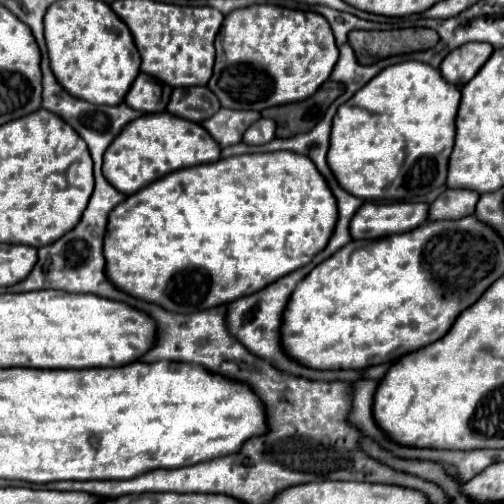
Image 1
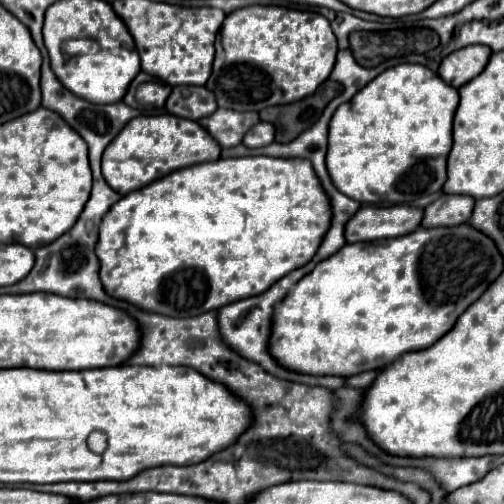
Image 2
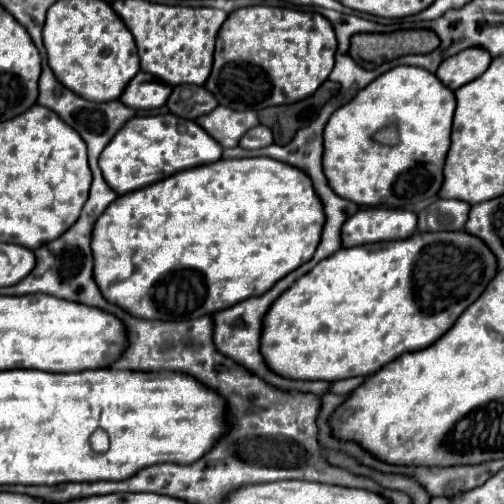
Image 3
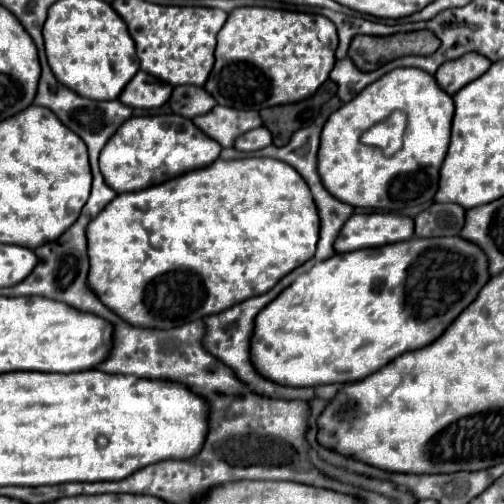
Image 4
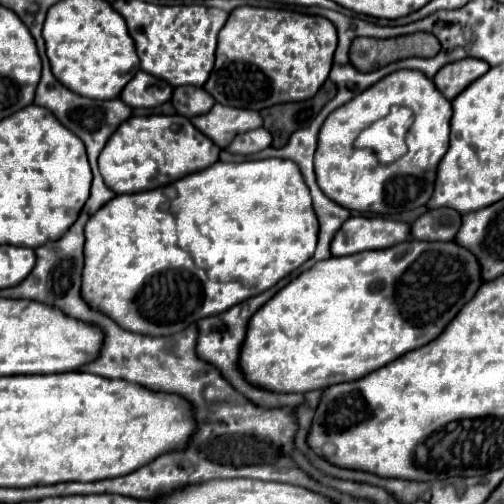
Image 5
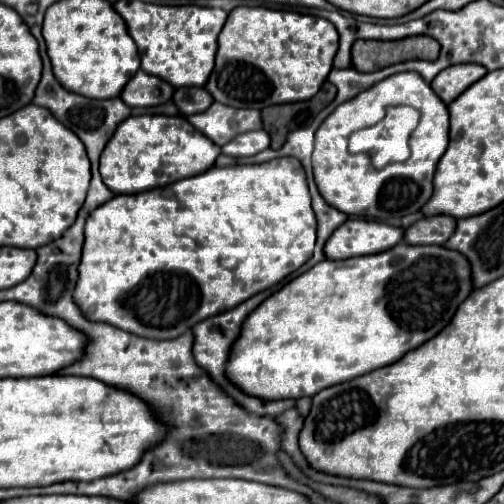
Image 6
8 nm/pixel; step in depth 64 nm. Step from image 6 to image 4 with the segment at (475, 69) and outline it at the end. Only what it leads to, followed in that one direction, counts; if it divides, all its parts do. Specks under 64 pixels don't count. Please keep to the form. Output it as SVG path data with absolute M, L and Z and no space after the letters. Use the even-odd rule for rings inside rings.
M468 54L462 56L458 60L452 62L444 62L438 72L436 72L436 82L440 84L440 88L454 96L460 88L464 88L468 82L476 80L478 76L482 76L488 68L490 68L490 60L486 56L480 54Z

